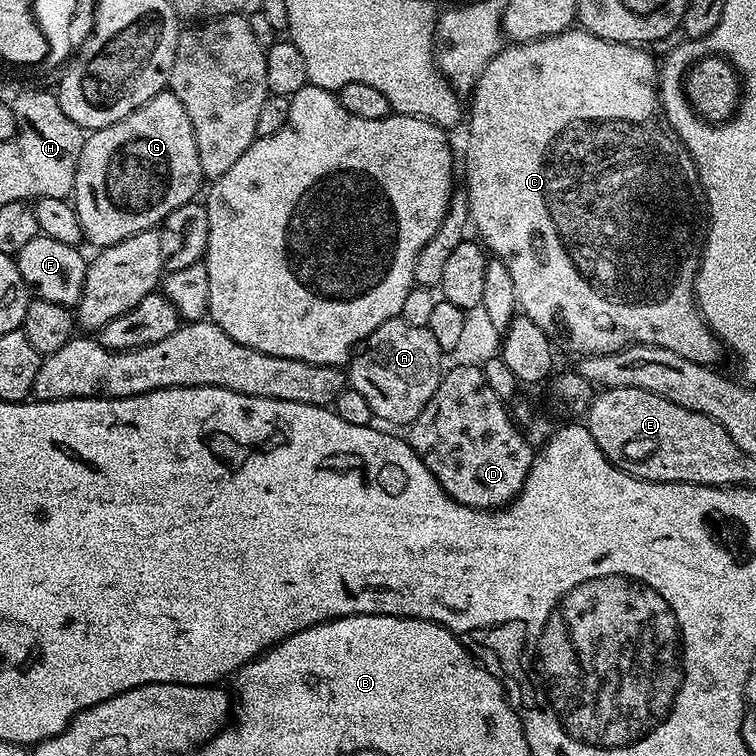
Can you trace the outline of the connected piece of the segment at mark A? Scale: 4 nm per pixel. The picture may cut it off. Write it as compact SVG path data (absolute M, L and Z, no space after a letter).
M401 318L387 320L353 355L346 368L346 380L351 388L362 394L377 421L385 420L380 421L385 425L410 426L438 390L442 375L440 359L438 341L427 327L412 326Z

